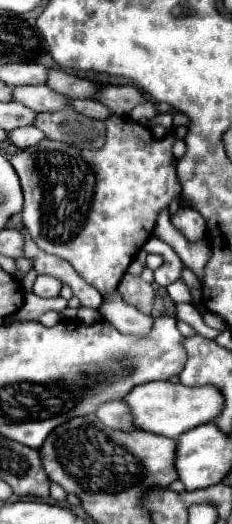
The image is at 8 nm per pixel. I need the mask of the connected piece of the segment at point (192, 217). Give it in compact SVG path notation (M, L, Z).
M179 208L171 216L171 224L189 240L189 242L201 242L205 238L205 220L195 210L183 210Z

